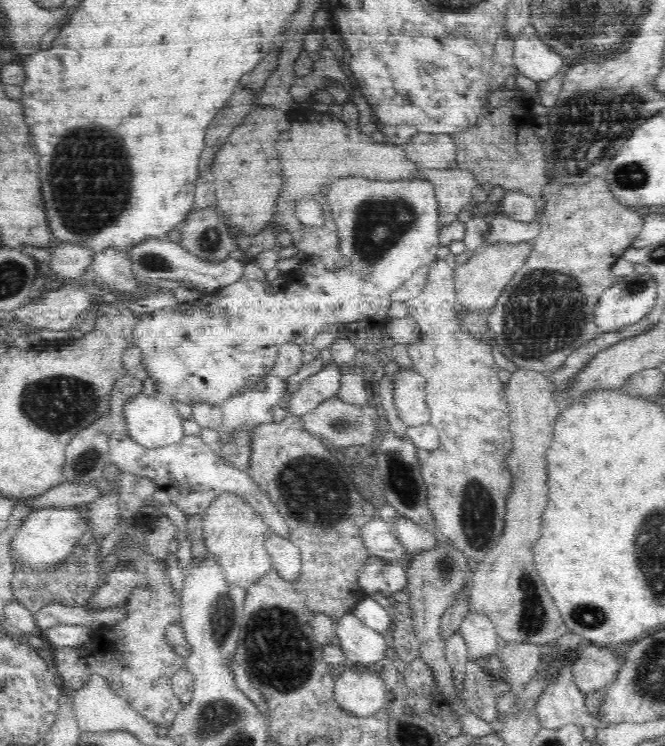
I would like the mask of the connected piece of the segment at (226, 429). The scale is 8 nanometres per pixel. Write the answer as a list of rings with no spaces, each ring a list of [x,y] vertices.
[[[277,377],[269,380],[270,385],[264,391],[245,388],[220,405],[223,420],[216,430],[222,441],[231,441],[233,432],[240,427],[275,421],[272,407],[282,400],[286,382]]]

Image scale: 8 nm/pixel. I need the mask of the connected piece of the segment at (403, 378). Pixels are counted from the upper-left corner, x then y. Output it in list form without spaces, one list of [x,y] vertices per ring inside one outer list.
[[[400,368],[394,376],[393,404],[407,427],[428,424],[430,411],[426,400],[426,380],[413,368]]]

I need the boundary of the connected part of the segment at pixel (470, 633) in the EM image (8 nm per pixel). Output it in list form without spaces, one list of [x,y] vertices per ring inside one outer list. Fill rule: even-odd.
[[[468,612],[459,626],[459,634],[466,641],[469,662],[494,656],[500,649],[496,629],[487,614]]]

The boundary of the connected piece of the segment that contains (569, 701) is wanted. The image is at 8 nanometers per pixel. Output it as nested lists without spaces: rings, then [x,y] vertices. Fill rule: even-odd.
[[[571,666],[558,674],[535,704],[541,729],[559,730],[568,724],[593,727],[594,722],[598,722],[584,705],[584,694],[573,681]]]

